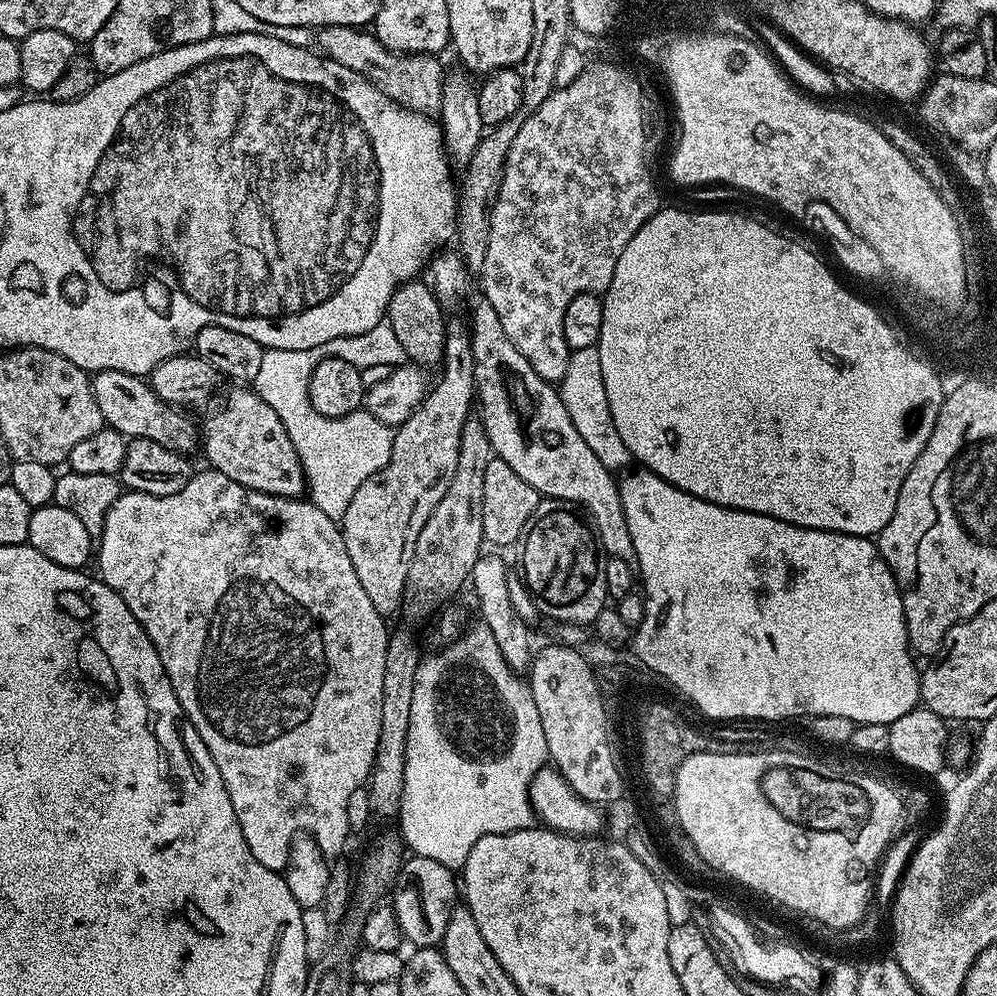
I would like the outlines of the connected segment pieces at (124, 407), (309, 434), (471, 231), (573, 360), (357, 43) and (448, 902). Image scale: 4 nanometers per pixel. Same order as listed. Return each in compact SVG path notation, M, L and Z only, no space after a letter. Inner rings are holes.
M106 370L95 373L91 382L94 402L98 402L98 410L102 410L102 418L107 427L118 430L125 438L150 438L150 442L158 442L158 446L166 446L166 450L185 454L192 454L195 448L197 451L197 425L195 428L191 418L183 416L179 407L158 398L147 379L118 370Z
M385 318L363 334L330 338L330 342L310 350L270 348L262 358L254 391L264 399L266 406L273 408L278 418L282 418L282 426L286 434L290 434L290 442L294 442L294 450L304 467L306 492L311 504L318 506L318 510L322 510L322 514L331 520L340 522L346 514L346 506L350 506L350 498L354 498L354 490L358 490L358 486L362 486L370 474L378 474L384 464L389 464L393 433L388 430L347 432L344 428L336 428L340 426L324 428L326 417L318 414L310 402L310 378L314 374L314 366L318 366L318 362L327 356L342 358L342 362L350 362L350 366L361 370L400 366L405 363L406 357L393 327Z
M517 114L506 122L491 125L478 142L474 154L466 165L468 173L464 176L464 188L462 184L458 192L458 241L460 240L458 251L469 272L473 274L478 274L484 269L486 246L490 246L490 218L492 217L490 209L502 186L506 158L510 154L510 148L523 121L524 116Z
M596 347L583 348L569 355L566 374L560 379L558 391L579 437L590 446L603 466L611 470L627 469L627 464L633 463L634 457L626 442L618 438L614 418L610 418L610 402L606 402L606 382L602 382L602 358L598 358Z
M336 25L319 29L318 48L329 60L362 74L375 88L382 90L382 94L386 94L400 107L409 108L412 112L439 113L440 103L444 100L442 90L446 68L439 64L436 56L426 54L410 56L391 52L389 48L382 46L382 42L378 42L375 34L363 27Z
M409 855L400 866L390 893L390 903L398 918L405 941L413 949L443 945L450 914L458 906L458 876L453 869L434 862L434 858Z

